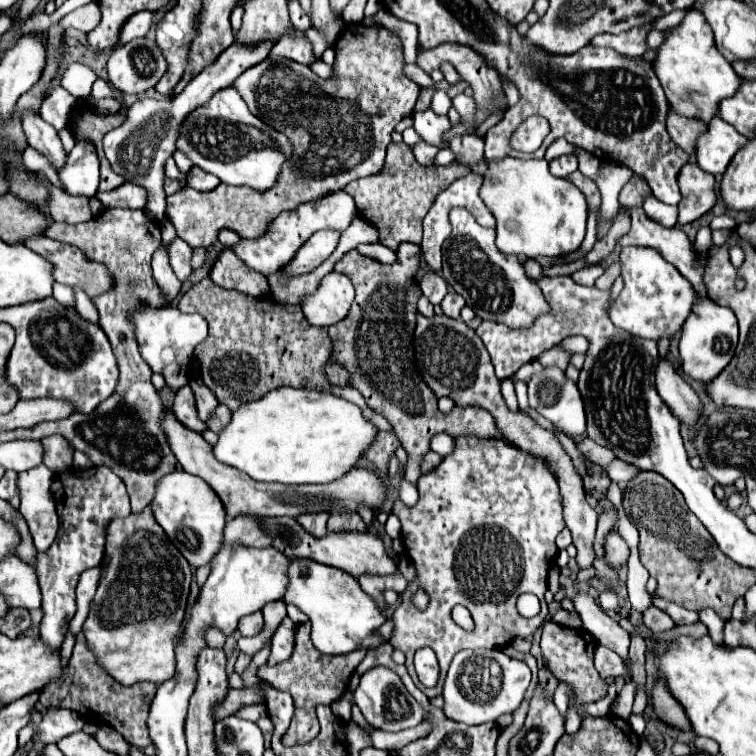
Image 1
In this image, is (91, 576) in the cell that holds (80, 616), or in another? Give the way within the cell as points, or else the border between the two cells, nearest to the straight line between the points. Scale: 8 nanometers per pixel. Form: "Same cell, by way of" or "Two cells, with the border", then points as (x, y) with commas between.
Same cell, by way of (87, 596)

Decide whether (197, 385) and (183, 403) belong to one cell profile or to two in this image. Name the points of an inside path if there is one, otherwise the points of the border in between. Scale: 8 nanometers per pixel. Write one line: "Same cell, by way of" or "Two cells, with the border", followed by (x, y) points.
Two cells, with the border (189, 385), (195, 396), (197, 417), (202, 422), (206, 423)

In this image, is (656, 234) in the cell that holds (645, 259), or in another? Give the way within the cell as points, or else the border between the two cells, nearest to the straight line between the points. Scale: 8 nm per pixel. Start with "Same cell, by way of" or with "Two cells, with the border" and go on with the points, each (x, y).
Two cells, with the border (622, 247), (643, 246), (657, 250), (657, 253), (660, 253), (665, 261), (673, 264), (678, 269), (678, 272), (690, 281), (697, 295)

